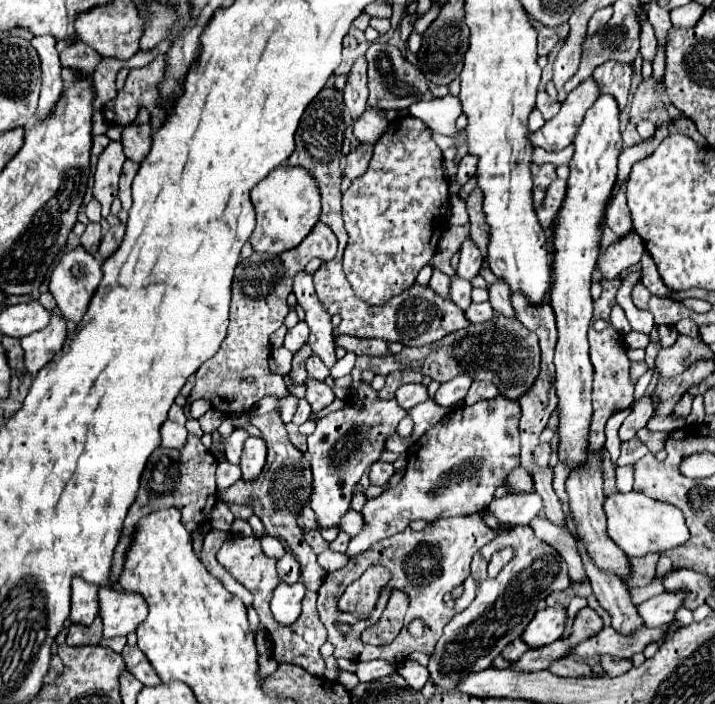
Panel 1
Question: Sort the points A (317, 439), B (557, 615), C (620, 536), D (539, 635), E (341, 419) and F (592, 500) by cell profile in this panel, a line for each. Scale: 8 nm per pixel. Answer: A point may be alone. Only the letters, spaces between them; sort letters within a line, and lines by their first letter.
A E
B D
C
F

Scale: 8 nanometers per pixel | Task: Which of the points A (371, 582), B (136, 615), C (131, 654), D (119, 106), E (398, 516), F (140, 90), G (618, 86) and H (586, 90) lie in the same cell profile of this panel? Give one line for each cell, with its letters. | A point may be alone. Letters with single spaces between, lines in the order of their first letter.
A
B
C
D F
E
G
H

